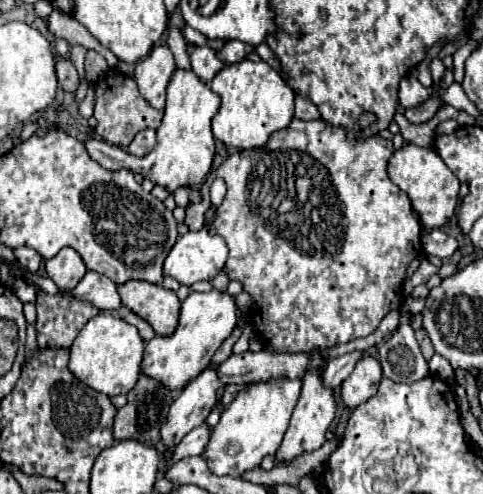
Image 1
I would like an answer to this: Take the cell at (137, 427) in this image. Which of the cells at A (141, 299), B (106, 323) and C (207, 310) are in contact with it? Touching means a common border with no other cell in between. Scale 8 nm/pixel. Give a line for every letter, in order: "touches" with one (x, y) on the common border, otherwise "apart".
A: apart
B: touches (135, 385)
C: touches (160, 381)

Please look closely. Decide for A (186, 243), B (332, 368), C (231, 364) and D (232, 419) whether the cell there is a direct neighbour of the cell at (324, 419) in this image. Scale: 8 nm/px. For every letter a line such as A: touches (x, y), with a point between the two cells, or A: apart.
A: apart
B: touches (323, 381)
C: touches (312, 370)
D: touches (290, 417)

